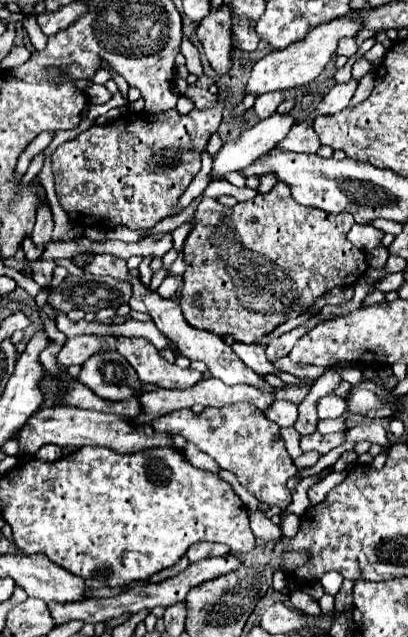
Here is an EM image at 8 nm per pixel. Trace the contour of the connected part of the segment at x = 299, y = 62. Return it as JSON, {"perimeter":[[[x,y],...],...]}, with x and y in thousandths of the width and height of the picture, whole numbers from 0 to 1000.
{"perimeter":[[[821,28],[801,38],[782,38],[772,41],[743,63],[713,69],[713,75],[699,75],[694,82],[659,82],[654,88],[645,88],[615,113],[610,132],[605,132],[605,148],[645,148],[645,144],[664,144],[664,141],[708,141],[733,135],[728,126],[738,126],[738,135],[767,129],[797,107],[797,100],[811,94],[811,88],[826,78],[826,69],[836,60],[870,60],[880,50],[890,47],[885,31],[865,31],[865,28]]]}

